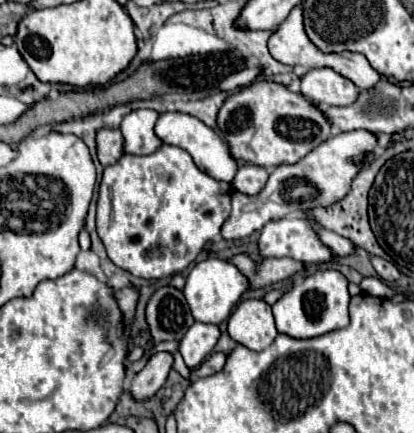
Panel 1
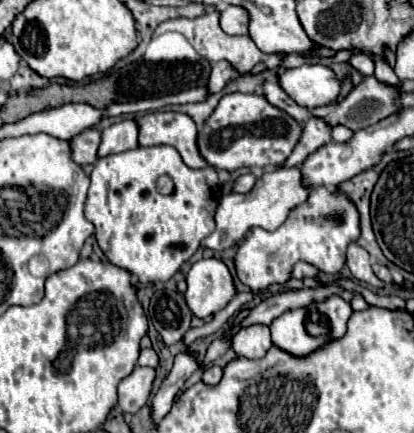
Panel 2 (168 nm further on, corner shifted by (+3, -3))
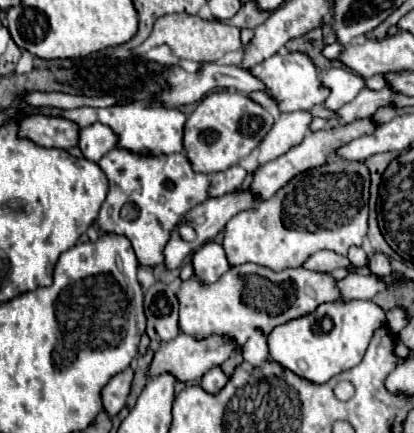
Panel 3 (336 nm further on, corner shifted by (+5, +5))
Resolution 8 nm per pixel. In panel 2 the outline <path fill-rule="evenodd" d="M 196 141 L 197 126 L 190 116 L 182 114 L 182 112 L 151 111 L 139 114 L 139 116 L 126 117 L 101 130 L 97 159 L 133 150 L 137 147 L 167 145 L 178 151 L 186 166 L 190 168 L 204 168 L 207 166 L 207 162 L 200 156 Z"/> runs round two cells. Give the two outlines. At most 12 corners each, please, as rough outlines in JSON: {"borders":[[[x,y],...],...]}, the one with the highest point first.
{"borders":[[[182,112],[134,116],[139,147],[173,147],[184,164],[204,168],[197,126]],[[126,117],[101,130],[97,159],[139,147]]]}

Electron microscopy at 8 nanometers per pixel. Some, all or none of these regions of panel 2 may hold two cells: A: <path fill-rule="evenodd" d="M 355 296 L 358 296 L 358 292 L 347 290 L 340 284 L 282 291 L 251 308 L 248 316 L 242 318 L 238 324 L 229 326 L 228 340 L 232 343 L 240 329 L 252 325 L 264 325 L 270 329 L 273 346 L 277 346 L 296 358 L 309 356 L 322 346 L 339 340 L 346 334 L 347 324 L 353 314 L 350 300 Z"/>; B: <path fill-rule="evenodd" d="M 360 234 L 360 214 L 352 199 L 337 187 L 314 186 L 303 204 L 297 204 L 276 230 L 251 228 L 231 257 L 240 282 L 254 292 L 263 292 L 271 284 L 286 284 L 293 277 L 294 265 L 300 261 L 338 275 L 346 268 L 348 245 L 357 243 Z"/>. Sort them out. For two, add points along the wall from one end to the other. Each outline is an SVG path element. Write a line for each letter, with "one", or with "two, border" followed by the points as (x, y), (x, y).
A: two, border (349, 303), (339, 295), (331, 295), (319, 302), (285, 311), (278, 315), (269, 327)
B: one

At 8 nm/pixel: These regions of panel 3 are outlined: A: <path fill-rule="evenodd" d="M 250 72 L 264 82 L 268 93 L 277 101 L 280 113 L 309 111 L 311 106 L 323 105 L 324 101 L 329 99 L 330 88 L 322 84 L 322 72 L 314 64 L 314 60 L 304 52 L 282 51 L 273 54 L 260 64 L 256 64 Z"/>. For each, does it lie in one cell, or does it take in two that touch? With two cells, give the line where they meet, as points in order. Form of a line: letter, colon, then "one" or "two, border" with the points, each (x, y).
A: one

